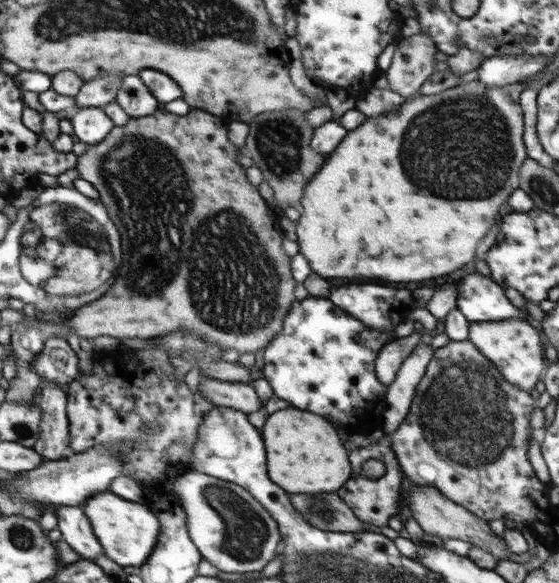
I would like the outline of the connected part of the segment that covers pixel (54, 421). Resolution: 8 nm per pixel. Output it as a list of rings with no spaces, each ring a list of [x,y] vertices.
[[[44,379],[41,381],[42,394],[38,396],[38,403],[43,410],[41,435],[33,446],[45,460],[59,461],[69,458],[71,438],[67,392],[56,383]]]

